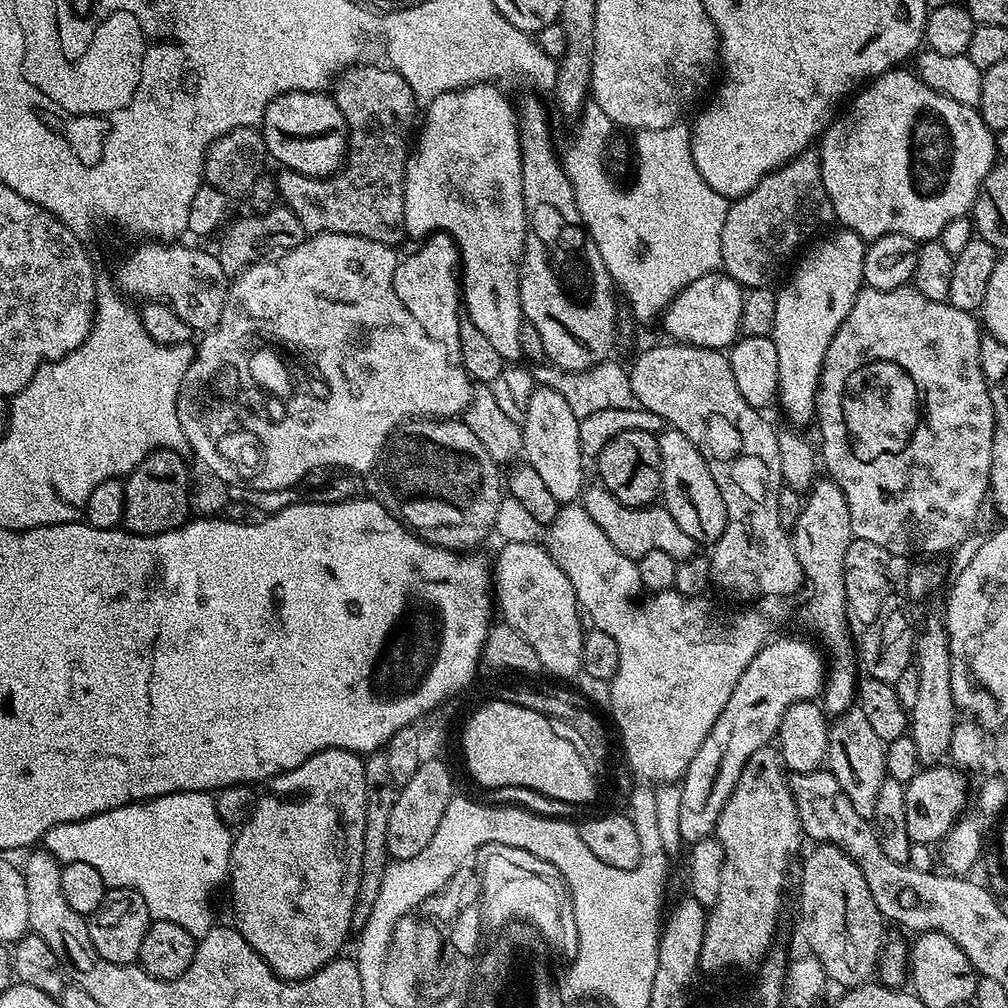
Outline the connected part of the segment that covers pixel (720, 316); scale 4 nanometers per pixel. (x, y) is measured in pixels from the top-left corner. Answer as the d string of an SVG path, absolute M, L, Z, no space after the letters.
M717 270L706 274L702 278L694 278L694 282L690 282L690 286L683 288L679 294L676 295L673 300L668 303L667 308L662 314L662 321L664 320L664 328L669 332L671 339L676 342L683 342L686 344L692 344L695 348L715 348L717 350L731 349L732 345L736 343L738 337L741 335L740 323L742 322L742 302L744 301L745 289L734 278L730 278L728 273L723 270Z

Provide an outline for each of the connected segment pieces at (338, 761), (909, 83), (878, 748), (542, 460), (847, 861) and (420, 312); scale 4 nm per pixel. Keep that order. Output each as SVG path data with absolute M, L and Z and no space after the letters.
M323 748L320 752L315 752L313 756L308 756L306 762L302 762L302 766L298 766L294 770L284 772L280 776L273 776L271 780L267 781L264 793L259 793L258 799L255 801L252 814L244 821L242 827L235 833L232 841L232 853L230 854L230 862L228 863L228 875L226 877L227 883L232 883L232 912L236 915L234 927L236 931L242 934L242 938L246 938L246 942L250 942L250 946L255 950L258 955L270 966L270 970L276 976L282 977L284 980L305 980L307 976L313 976L320 968L324 968L332 960L337 959L341 955L340 952L344 948L344 943L348 940L348 934L353 931L351 924L351 914L354 910L355 895L358 894L359 870L362 867L362 848L363 838L366 831L366 770L364 769L365 757L358 752L351 752L345 748Z
M904 70L884 72L882 75L875 77L867 86L861 87L855 93L854 99L856 101L849 106L848 113L845 116L843 114L837 115L833 119L832 123L824 129L824 135L818 144L822 182L826 186L826 194L830 198L830 202L834 206L836 220L845 229L856 232L865 242L871 242L877 240L880 236L894 234L895 232L906 234L911 240L917 242L937 239L940 231L950 222L954 222L954 218L968 216L971 213L972 204L980 192L982 182L986 178L986 174L990 174L993 164L998 159L998 153L996 153L997 137L992 129L986 126L986 122L982 122L980 113L976 108L962 106L962 102L954 102L954 98L946 98L946 94L926 86L926 82L922 82L915 71L900 71Z
M858 706L848 709L831 723L828 730L827 771L838 778L838 786L850 798L854 810L862 814L862 818L872 819L874 808L878 806L878 792L882 790L884 780L889 779L886 766L886 742L878 738L878 733L870 727L866 714Z
M539 385L533 389L521 427L523 453L527 463L536 470L559 504L575 503L581 497L586 484L583 470L585 461L578 440L579 429L579 419L564 396L546 386Z
M816 844L813 852L804 860L804 869L800 872L800 932L804 936L808 936L808 944L811 955L815 956L818 963L824 967L824 973L827 974L829 981L834 985L837 984L840 990L850 988L860 988L869 983L877 975L878 965L880 963L880 953L886 943L886 935L884 936L884 927L886 921L884 915L878 910L878 906L874 906L874 894L870 894L870 886L866 884L866 878L863 877L862 870L858 868L856 863L847 856L844 851L833 844Z
M445 232L431 233L421 244L414 254L406 259L403 257L397 263L393 276L394 292L430 338L448 338L451 345L457 345L462 319L462 261L459 248L456 240Z

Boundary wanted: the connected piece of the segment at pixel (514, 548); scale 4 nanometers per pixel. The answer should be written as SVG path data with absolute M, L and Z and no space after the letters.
M511 542L503 545L504 549L500 552L496 564L494 560L494 588L498 593L498 612L502 615L503 623L508 624L530 646L534 646L534 654L538 654L540 667L546 673L553 672L556 676L572 676L575 672L581 671L582 646L586 635L586 628L580 625L582 620L582 609L576 602L576 591L566 578L566 574L554 562L554 558L539 543L534 544L514 544Z

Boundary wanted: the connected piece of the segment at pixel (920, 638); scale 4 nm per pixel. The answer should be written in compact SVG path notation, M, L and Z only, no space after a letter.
M932 616L919 629L914 649L914 667L918 670L918 702L910 710L910 734L918 746L921 765L936 766L950 753L950 742L958 723L958 705L952 693L952 651L948 645L945 621Z

